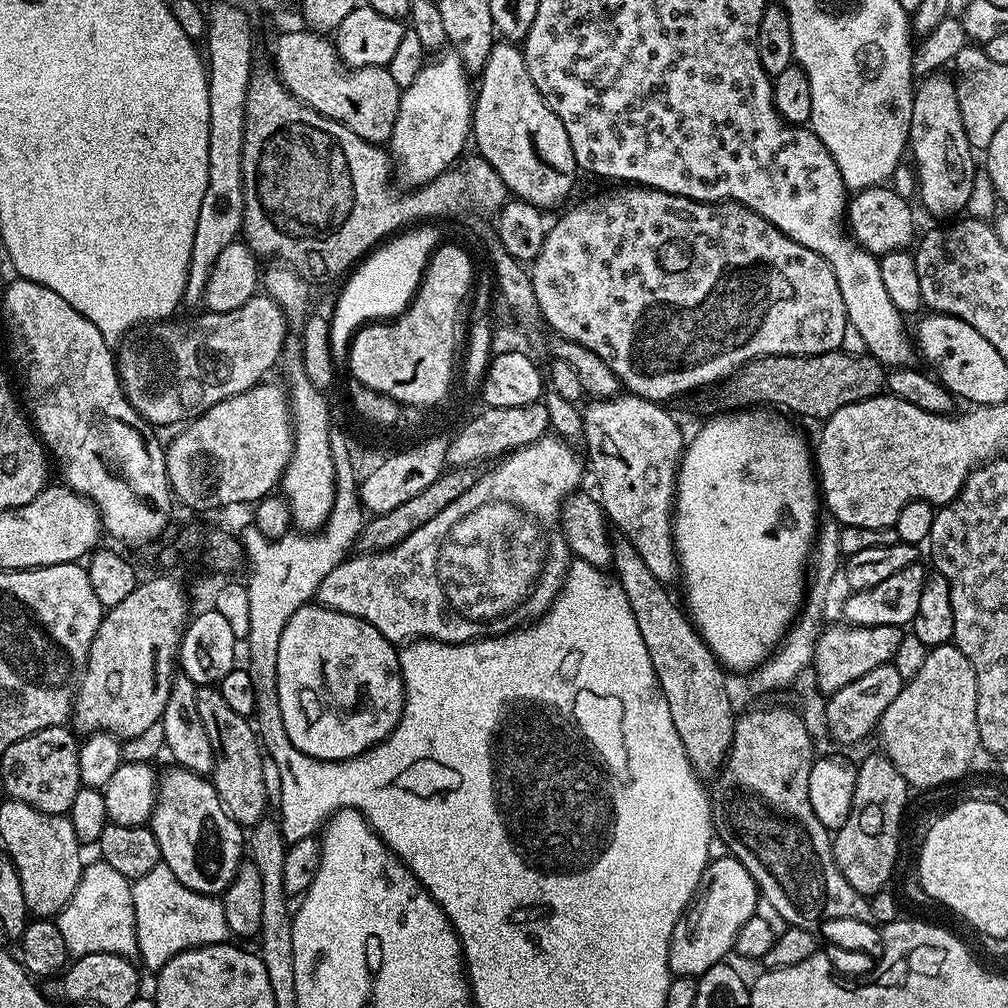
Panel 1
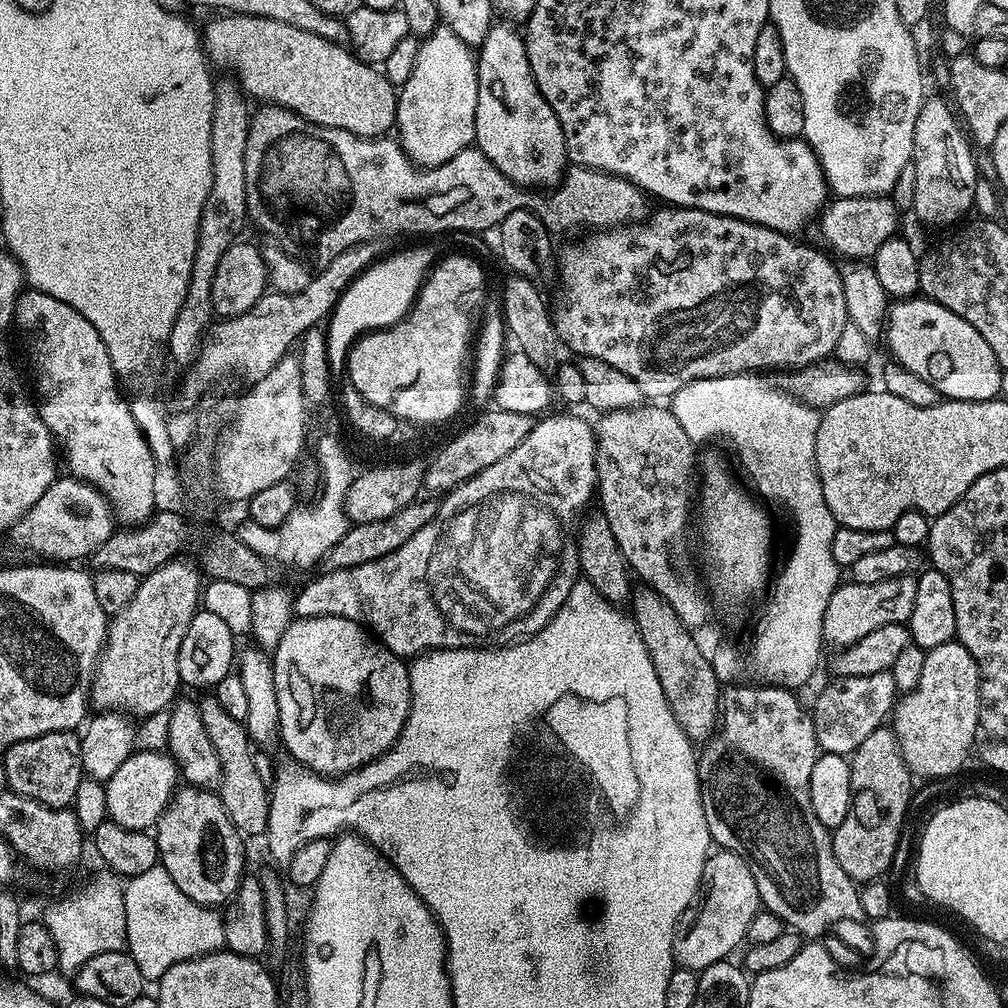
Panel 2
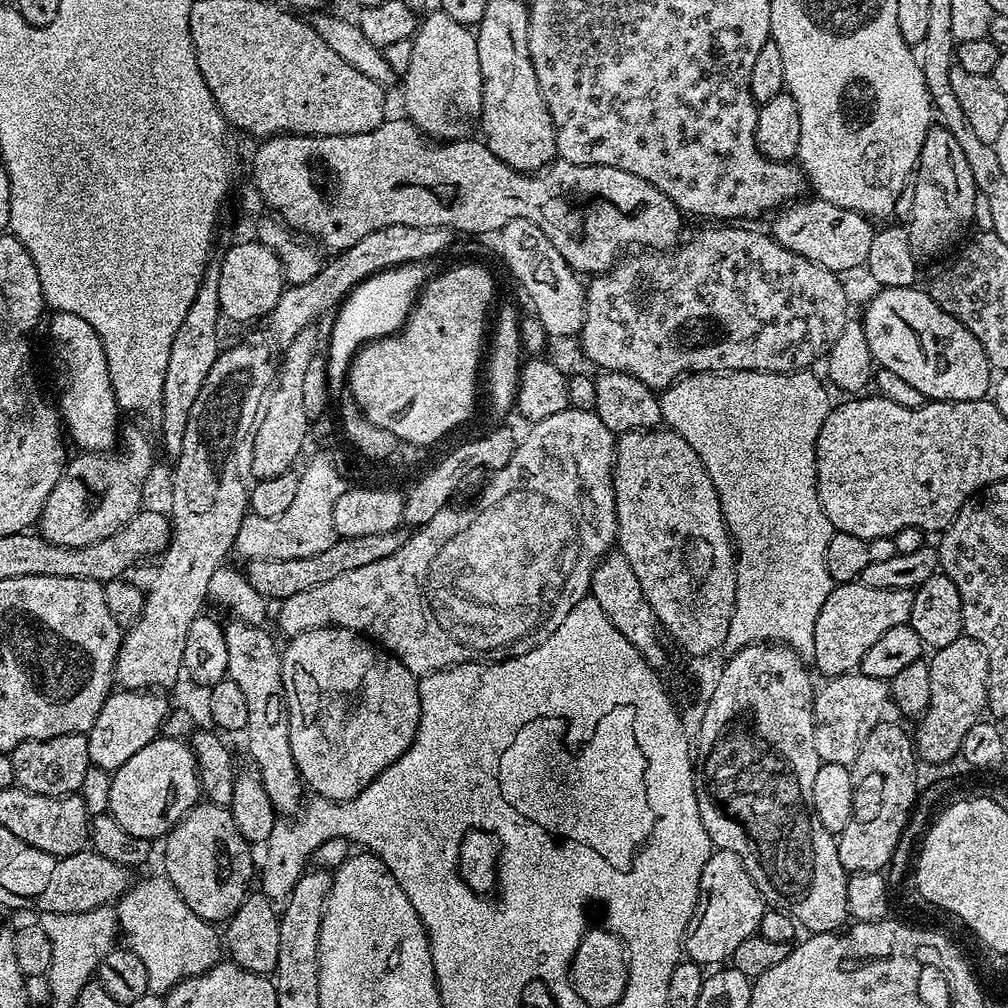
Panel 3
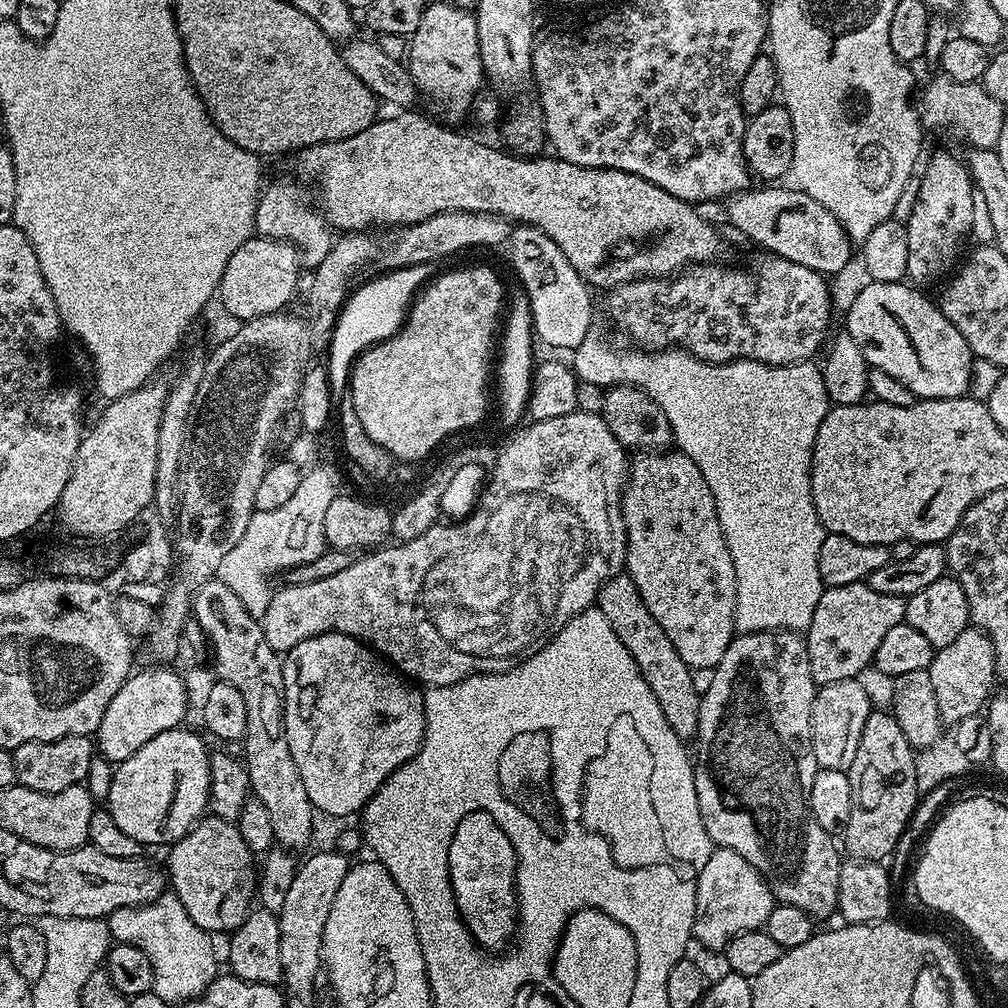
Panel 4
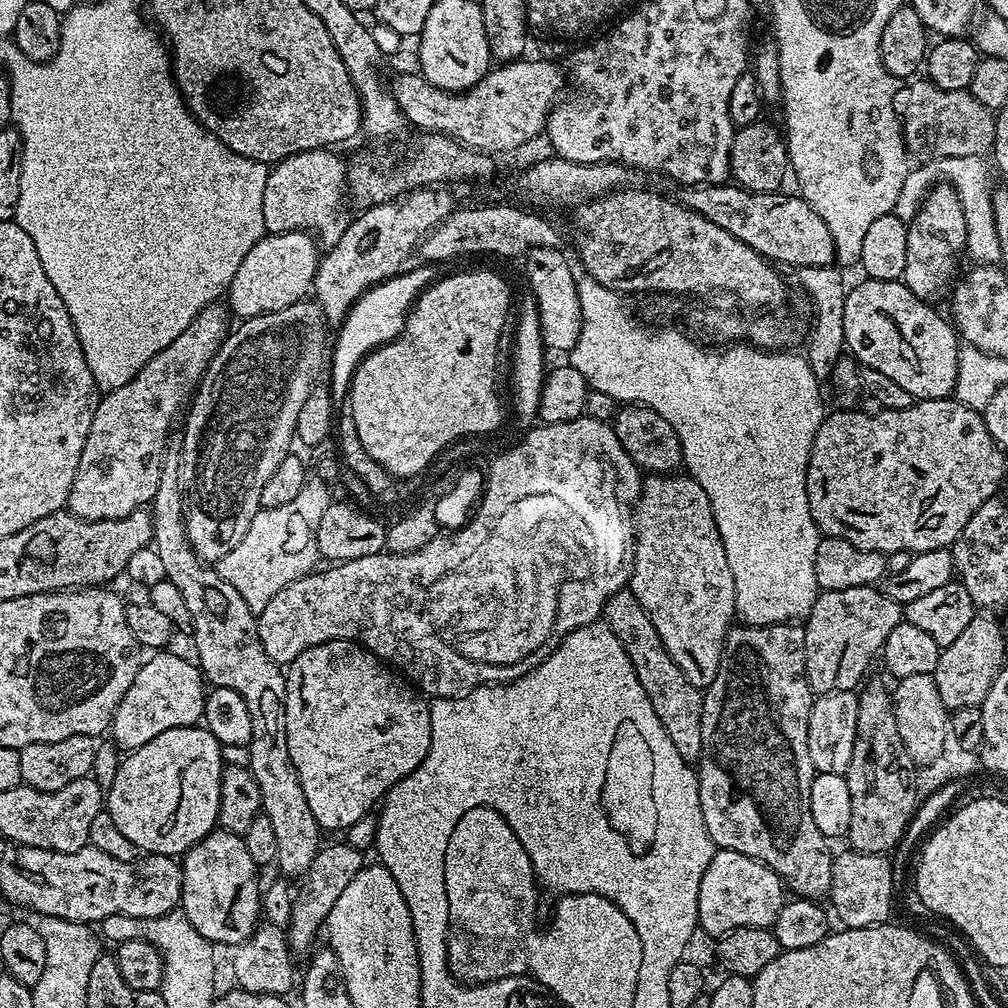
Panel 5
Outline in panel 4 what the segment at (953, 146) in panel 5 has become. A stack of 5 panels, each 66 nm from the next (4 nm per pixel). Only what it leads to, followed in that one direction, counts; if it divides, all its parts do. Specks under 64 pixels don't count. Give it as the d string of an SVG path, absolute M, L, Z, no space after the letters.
M943 74L937 77L925 86L920 96L918 111L921 125L925 129L953 128L968 148L995 148L998 134L1002 134L1002 122L1006 119L1005 105L1000 104L998 98L990 98L983 83L954 82Z

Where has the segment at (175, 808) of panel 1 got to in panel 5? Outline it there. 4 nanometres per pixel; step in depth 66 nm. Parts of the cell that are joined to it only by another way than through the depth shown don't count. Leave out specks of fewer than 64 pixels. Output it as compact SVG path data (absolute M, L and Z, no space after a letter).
M223 830L212 831L184 853L180 869L180 908L198 934L215 946L235 946L250 938L262 920L262 883L256 877L258 865L250 858L243 836Z

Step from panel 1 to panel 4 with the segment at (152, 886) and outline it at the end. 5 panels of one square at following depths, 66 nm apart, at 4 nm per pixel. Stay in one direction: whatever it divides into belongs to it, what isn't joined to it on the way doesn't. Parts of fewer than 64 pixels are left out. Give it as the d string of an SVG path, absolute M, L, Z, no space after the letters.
M165 892L153 903L143 904L138 907L126 907L114 910L106 917L108 929L113 941L118 944L130 944L137 946L148 958L150 958L151 969L154 970L154 982L152 992L158 998L169 1004L182 1004L186 1000L191 1000L200 996L216 979L219 970L216 950L212 940L213 935L202 930L193 919L190 919L186 908L175 893Z

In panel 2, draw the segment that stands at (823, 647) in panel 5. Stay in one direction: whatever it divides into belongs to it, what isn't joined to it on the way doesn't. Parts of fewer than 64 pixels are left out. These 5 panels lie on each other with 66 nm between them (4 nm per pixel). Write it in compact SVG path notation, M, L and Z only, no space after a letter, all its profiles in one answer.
M899 576L890 578L886 582L873 584L841 583L834 590L830 603L826 605L826 618L822 618L822 634L825 645L833 649L843 650L874 630L891 624L907 625L910 614L914 610L914 590L916 589L916 576Z

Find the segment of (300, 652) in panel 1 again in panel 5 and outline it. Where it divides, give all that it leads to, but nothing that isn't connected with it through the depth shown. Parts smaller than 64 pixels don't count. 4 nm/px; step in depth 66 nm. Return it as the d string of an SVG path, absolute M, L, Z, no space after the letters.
M331 640L318 646L310 646L298 658L294 658L286 668L286 694L284 695L284 717L286 718L286 746L290 750L290 758L294 762L294 770L298 774L298 782L302 782L302 794L306 794L306 802L310 806L318 826L325 833L349 828L358 818L369 815L383 801L383 798L394 785L406 774L410 774L426 758L430 750L430 704L427 699L403 675L397 674L389 665L353 640Z

